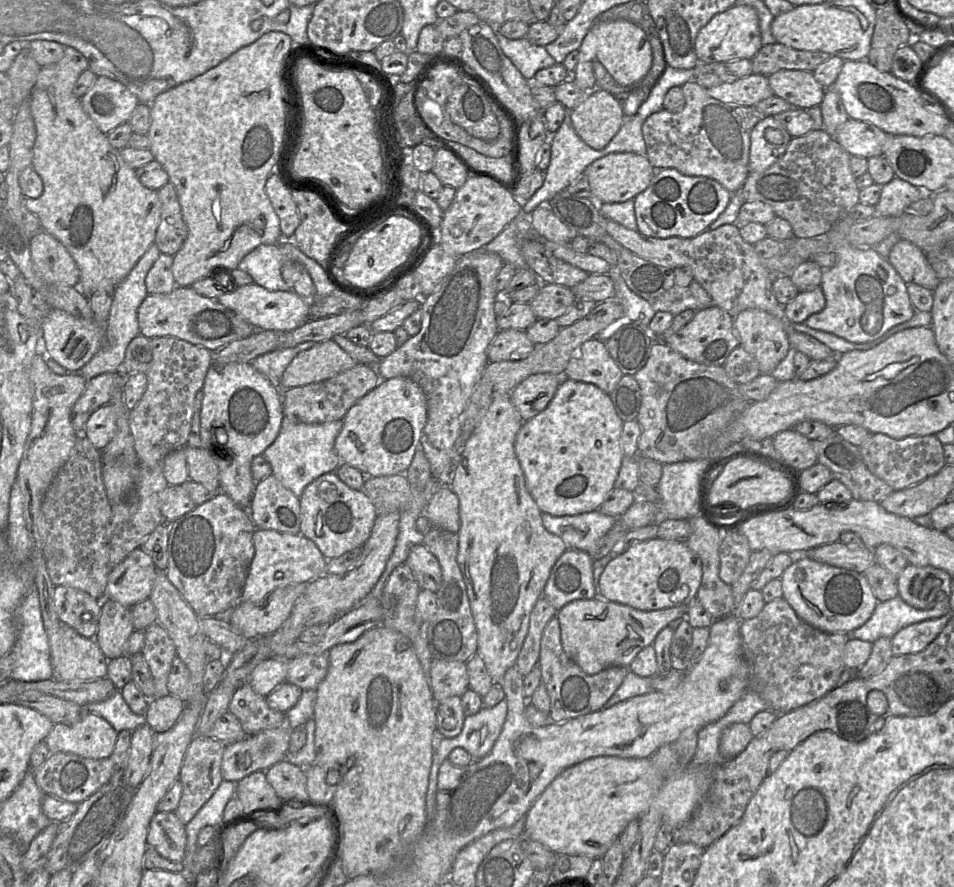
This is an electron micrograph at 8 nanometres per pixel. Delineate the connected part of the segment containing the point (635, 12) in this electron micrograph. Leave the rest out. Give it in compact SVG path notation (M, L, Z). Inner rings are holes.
M630 1L625 4L616 5L600 14L596 21L626 20L641 27L647 36L657 33L647 3L642 1Z

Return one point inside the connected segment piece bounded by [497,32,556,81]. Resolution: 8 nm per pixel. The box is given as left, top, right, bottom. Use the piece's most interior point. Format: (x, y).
(528, 58)

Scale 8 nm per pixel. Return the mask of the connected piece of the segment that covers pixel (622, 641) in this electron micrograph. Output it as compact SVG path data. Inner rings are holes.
M602 598L576 599L559 609L556 618L560 626L561 645L567 656L586 674L594 675L615 666L629 667L635 656L646 646L652 645L657 634L668 624L679 617L685 619L687 605L642 611L631 606Z

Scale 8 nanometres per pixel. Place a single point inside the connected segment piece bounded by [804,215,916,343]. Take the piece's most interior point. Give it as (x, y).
(865, 296)

